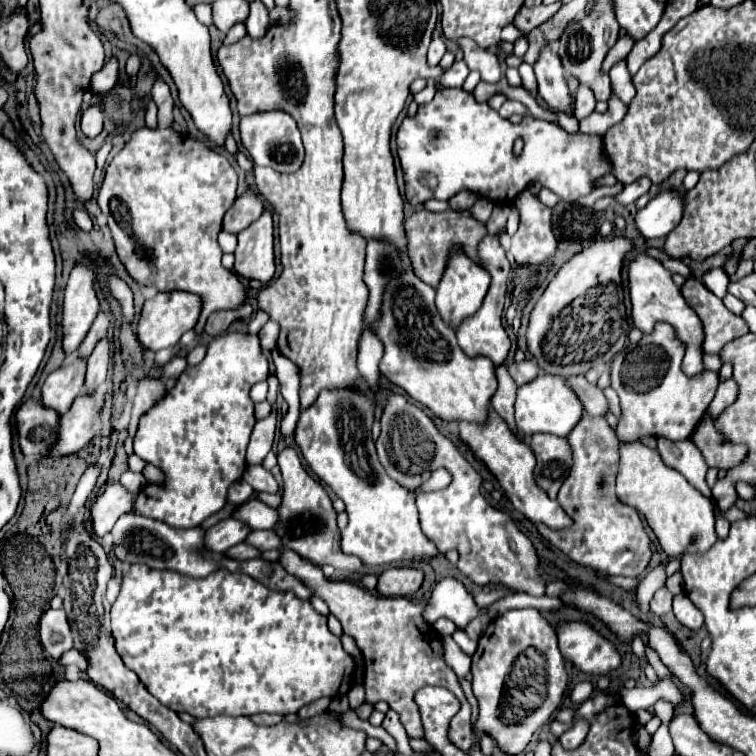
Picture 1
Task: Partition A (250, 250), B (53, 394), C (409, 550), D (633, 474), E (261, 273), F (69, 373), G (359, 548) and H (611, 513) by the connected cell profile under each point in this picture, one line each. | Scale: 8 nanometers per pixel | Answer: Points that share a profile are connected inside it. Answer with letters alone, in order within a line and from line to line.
A E
B F
C G
D
H

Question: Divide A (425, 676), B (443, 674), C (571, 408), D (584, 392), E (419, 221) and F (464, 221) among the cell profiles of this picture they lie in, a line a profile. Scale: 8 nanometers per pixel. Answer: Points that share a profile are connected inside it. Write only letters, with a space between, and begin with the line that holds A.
A B
C
D
E F

